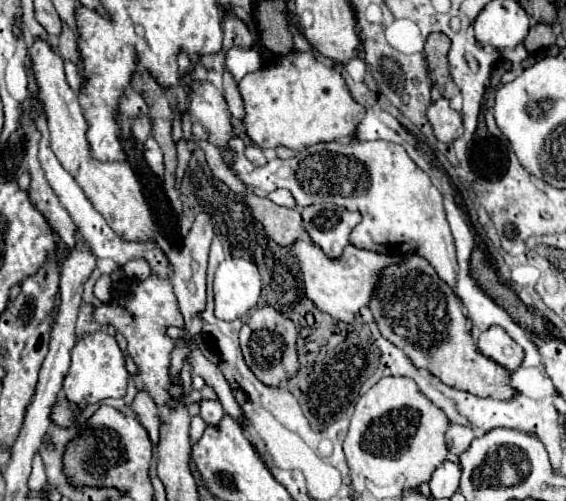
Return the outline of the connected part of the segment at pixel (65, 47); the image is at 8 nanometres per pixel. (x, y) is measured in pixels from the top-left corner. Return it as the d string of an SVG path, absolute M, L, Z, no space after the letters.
M63 23L63 31L61 31L61 35L57 37L57 51L59 51L59 55L63 57L63 59L73 59L73 57L77 57L79 53L77 53L77 41L75 41L75 35L73 35L73 31L67 27L67 23Z

